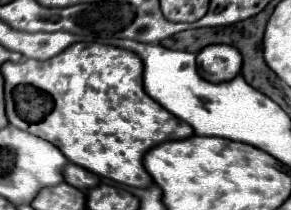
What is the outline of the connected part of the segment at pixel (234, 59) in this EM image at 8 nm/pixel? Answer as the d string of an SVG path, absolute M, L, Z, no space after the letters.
M211 44L197 54L199 74L209 82L225 82L241 72L241 52L229 44Z

